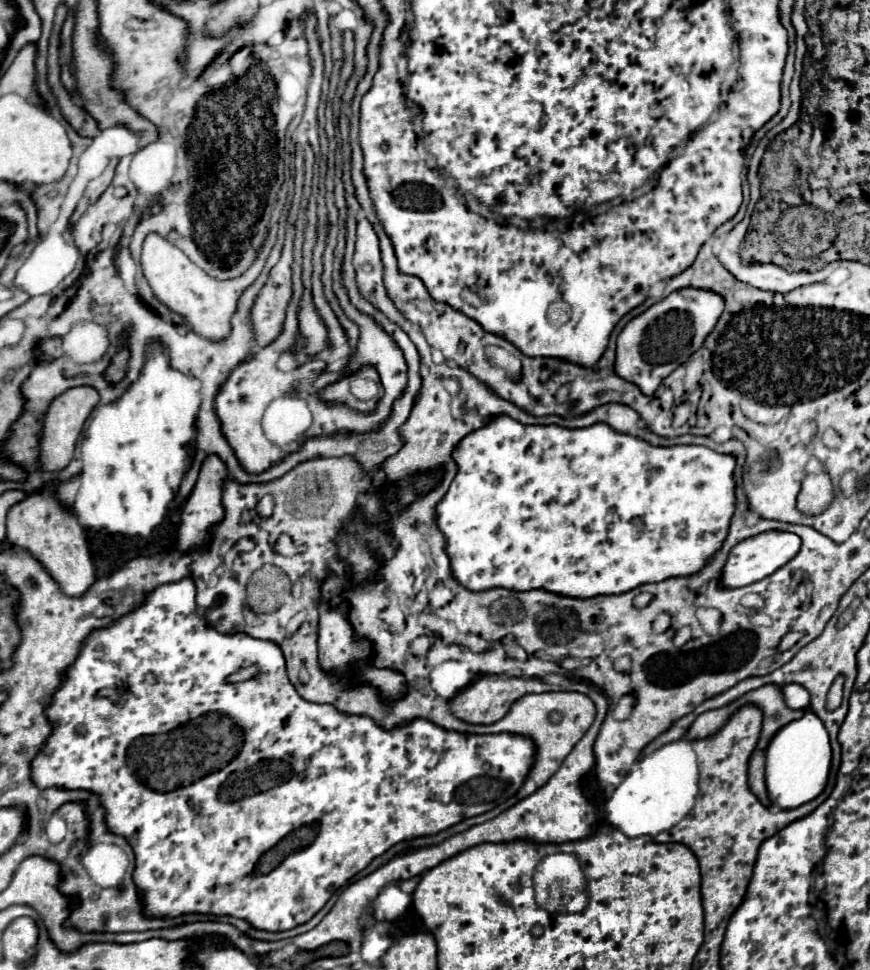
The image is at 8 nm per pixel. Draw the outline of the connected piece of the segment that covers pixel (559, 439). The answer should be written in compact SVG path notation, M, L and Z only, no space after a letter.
M510 416L494 418L484 430L476 430L460 442L456 448L456 462L460 466L458 476L450 484L450 490L436 506L436 522L446 536L446 552L450 556L452 572L462 586L470 590L488 588L510 588L510 590L534 590L542 588L554 594L572 598L594 598L598 594L626 594L642 584L662 582L678 576L694 576L714 558L728 538L732 516L736 510L736 458L730 454L720 454L706 446L678 444L678 446L652 446L636 436L620 434L608 424L598 422L586 428L560 428L560 426L526 426Z

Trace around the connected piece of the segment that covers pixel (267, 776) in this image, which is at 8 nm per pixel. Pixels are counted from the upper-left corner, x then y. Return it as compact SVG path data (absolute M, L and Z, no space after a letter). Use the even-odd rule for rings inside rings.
M184 578L174 584L164 584L158 586L146 602L136 608L132 614L120 618L120 622L112 624L110 628L96 630L92 632L80 656L76 662L68 668L68 676L62 680L60 690L54 694L52 706L46 710L46 716L50 718L54 730L44 746L44 750L34 758L32 762L32 780L36 782L38 788L48 788L48 786L60 786L60 788L86 788L90 792L100 794L102 804L106 808L106 824L114 834L124 836L130 846L134 848L136 854L136 870L134 870L134 882L138 890L144 894L146 902L146 914L148 916L180 916L188 912L200 912L200 914L228 914L236 918L248 920L254 928L268 930L268 932L282 932L290 930L294 926L300 926L308 922L314 914L322 910L322 906L330 900L332 892L344 886L354 874L364 870L372 858L384 854L388 848L392 848L398 842L412 840L418 836L432 836L438 834L454 824L458 824L464 818L472 818L478 814L484 814L498 804L502 804L506 798L512 798L526 782L534 760L536 760L536 744L530 736L520 736L520 734L464 734L464 732L450 732L444 730L424 718L418 718L416 722L410 722L406 726L398 726L396 730L380 730L372 722L372 718L364 716L348 716L340 714L334 706L330 704L314 704L306 702L304 698L298 696L294 686L290 684L286 676L286 666L284 666L284 656L282 650L274 642L264 642L256 638L248 638L246 634L218 634L208 626L204 618L196 614L196 602L194 602L194 582L190 578ZM246 666L258 666L258 674L250 680L242 682L230 682L230 674L236 672L238 668ZM206 714L220 714L220 716L230 716L236 726L244 734L244 746L240 754L228 762L218 772L212 772L204 778L200 778L194 784L182 786L172 792L156 792L142 784L132 770L128 768L126 762L126 750L132 744L134 738L146 736L146 734L158 734L158 732L170 732L190 720L198 720L200 716ZM270 860L272 870L266 874L258 872L258 864Z

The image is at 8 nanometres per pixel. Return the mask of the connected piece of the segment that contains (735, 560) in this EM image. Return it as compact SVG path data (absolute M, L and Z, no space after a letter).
M768 530L768 532L762 532L758 536L746 538L744 542L740 542L732 548L728 562L724 566L722 584L728 588L740 588L740 586L748 586L752 582L758 582L758 580L766 578L768 574L776 572L778 568L782 568L784 564L788 564L800 552L800 546L802 546L802 540L794 532Z

